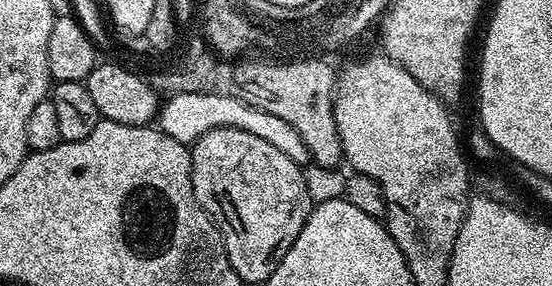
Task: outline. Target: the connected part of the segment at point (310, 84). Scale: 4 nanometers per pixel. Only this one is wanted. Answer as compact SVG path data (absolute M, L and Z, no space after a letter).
M241 61L238 65L221 65L215 69L216 80L221 80L220 92L230 93L243 99L259 111L267 111L286 123L291 123L303 139L310 158L325 169L337 169L342 164L341 140L333 118L333 95L335 92L335 69L321 61Z

